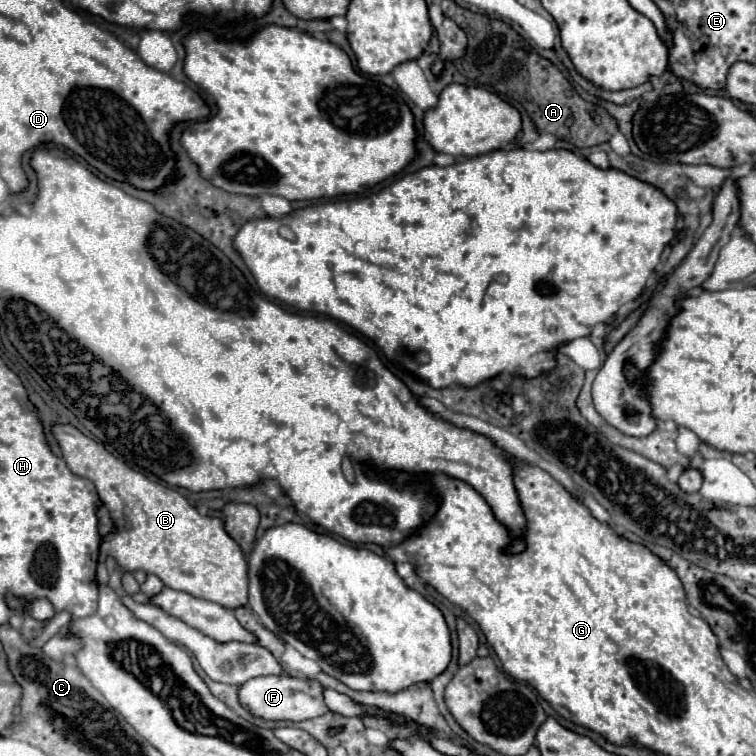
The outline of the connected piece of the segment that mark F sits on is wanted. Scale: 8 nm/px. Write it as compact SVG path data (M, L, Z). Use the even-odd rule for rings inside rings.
M281 673L277 677L261 677L261 679L249 679L239 689L239 699L249 711L257 717L271 719L271 721L303 721L313 719L319 715L329 713L325 701L323 701L323 685L313 679L297 679L287 673Z

